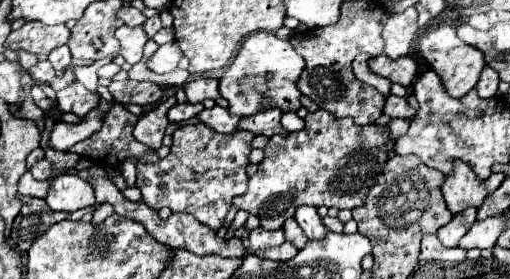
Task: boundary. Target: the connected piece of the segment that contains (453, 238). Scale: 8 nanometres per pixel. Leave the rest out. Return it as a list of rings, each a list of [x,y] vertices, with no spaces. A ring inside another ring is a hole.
[[[466,208],[460,214],[456,214],[446,226],[438,230],[438,238],[444,246],[452,248],[458,246],[460,238],[470,230],[470,226],[476,222],[476,208]]]

